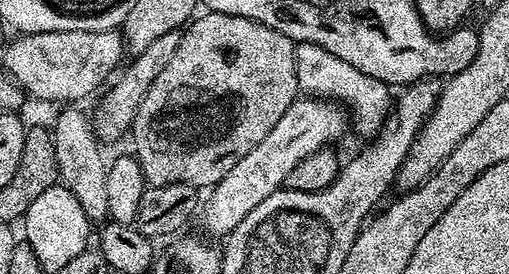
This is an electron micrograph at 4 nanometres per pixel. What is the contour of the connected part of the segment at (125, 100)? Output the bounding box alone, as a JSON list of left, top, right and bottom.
[91,31,181,144]

